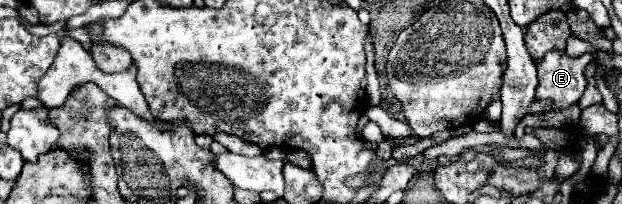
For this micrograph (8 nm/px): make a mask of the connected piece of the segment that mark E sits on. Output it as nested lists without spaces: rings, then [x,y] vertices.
[[[558,48],[548,50],[544,54],[544,58],[536,60],[536,68],[538,68],[538,76],[540,76],[540,84],[536,88],[536,100],[550,100],[552,110],[564,110],[564,108],[574,106],[588,86],[584,70],[590,64],[590,60],[592,60],[590,54],[584,54],[580,58],[570,58],[566,52],[562,52]]]

